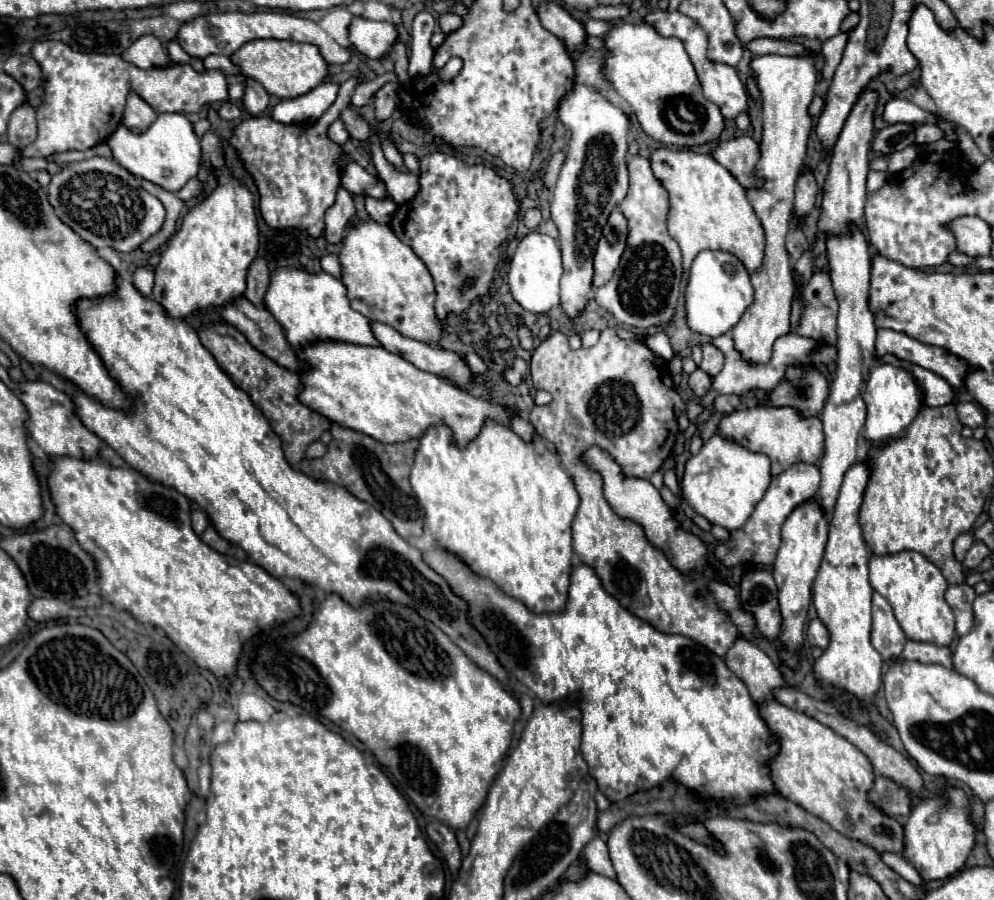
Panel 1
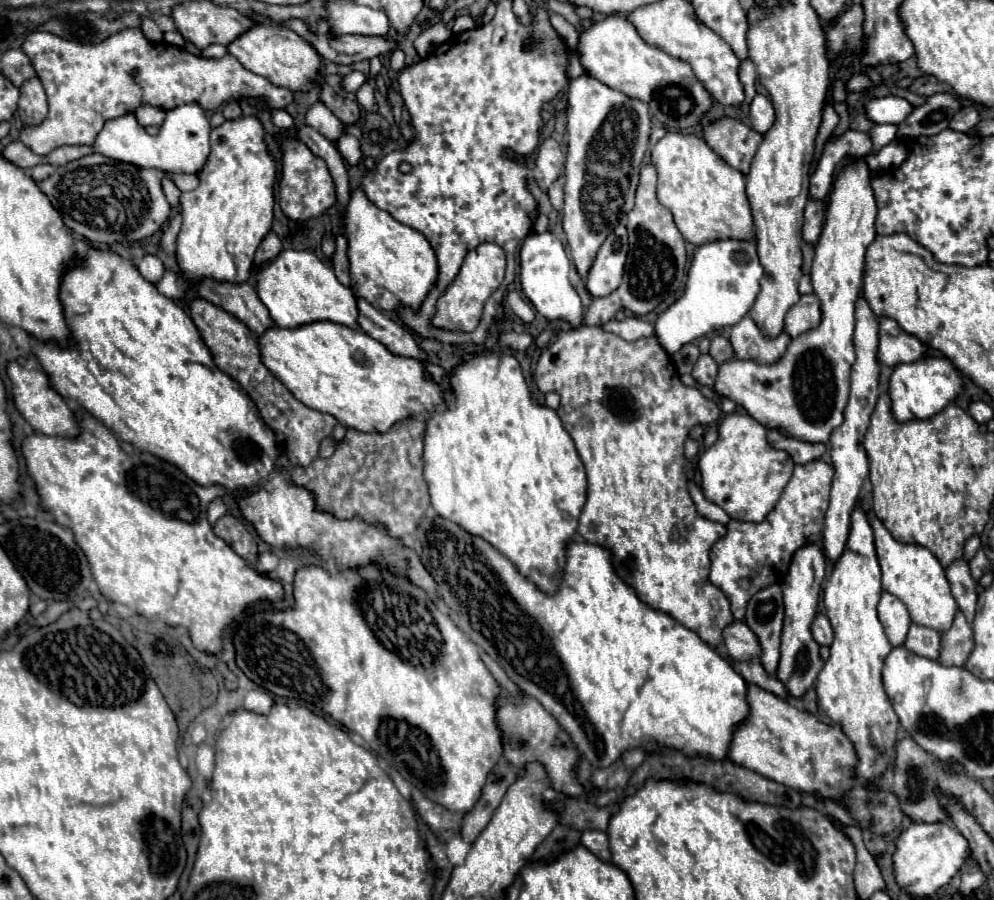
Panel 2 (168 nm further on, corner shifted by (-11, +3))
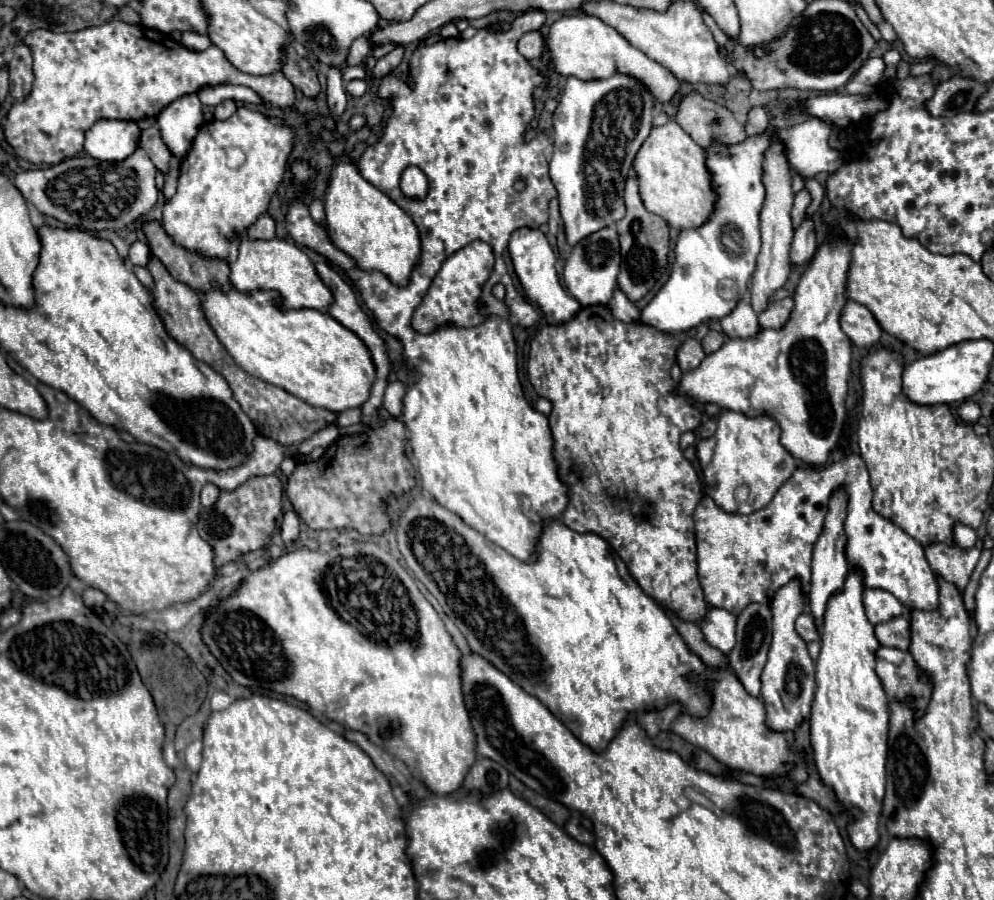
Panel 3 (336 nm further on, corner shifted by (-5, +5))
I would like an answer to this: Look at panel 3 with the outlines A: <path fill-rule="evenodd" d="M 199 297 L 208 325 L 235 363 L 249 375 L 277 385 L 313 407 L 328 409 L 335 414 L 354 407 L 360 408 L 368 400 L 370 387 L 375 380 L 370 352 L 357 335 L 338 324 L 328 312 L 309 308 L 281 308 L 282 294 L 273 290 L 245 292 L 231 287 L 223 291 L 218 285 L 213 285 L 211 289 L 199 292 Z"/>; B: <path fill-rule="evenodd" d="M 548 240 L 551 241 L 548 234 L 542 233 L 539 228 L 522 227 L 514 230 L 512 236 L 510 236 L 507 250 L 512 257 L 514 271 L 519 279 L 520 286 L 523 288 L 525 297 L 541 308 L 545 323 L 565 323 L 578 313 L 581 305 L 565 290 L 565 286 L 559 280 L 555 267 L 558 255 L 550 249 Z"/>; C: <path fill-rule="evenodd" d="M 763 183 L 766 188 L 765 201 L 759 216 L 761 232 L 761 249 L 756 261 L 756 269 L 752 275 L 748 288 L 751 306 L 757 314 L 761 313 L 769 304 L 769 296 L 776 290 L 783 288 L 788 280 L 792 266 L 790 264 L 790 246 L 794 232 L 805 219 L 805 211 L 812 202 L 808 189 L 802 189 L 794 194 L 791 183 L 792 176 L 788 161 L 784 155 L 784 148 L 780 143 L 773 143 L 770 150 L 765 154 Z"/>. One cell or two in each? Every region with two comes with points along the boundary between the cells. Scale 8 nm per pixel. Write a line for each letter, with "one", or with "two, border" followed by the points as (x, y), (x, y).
A: one
B: one
C: two, border (795, 194), (790, 209), (792, 228), (794, 230)

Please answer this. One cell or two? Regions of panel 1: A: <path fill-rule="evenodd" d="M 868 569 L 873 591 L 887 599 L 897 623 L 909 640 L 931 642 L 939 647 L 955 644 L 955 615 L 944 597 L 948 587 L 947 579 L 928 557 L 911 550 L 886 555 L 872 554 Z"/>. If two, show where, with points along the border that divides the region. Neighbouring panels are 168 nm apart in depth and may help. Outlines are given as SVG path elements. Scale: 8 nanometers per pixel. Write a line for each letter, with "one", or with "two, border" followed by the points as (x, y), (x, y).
A: one

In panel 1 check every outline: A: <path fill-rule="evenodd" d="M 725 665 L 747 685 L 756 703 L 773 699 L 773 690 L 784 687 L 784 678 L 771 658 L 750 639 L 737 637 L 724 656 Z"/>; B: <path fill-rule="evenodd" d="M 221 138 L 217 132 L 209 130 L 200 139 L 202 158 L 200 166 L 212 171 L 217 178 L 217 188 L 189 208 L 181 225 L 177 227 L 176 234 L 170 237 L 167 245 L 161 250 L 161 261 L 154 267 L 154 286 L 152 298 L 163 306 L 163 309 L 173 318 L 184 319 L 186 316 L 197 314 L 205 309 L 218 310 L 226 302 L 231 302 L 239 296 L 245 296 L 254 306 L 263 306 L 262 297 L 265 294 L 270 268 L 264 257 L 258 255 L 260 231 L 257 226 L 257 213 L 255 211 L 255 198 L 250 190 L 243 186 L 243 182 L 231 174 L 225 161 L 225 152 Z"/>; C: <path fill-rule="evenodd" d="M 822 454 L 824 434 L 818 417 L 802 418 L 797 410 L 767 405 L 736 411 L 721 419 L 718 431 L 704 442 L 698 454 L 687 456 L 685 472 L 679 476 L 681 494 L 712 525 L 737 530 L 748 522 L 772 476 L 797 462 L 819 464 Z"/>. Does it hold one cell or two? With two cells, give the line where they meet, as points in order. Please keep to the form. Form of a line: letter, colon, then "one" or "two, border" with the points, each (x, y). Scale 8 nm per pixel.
A: one
B: two, border (258, 256), (248, 265), (243, 295)
C: two, border (718, 430), (751, 451), (763, 453), (770, 461), (772, 475)

